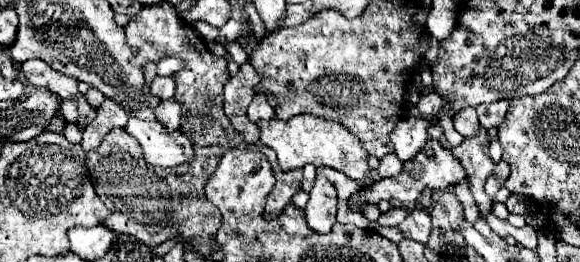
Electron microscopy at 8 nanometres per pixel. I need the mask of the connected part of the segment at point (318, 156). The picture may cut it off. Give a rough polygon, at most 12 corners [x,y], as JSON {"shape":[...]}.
{"shape":[[314,114],[260,120],[284,170],[330,166],[360,182],[368,152]]}

